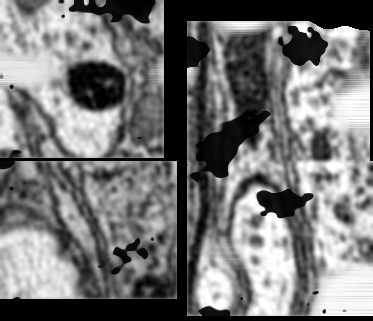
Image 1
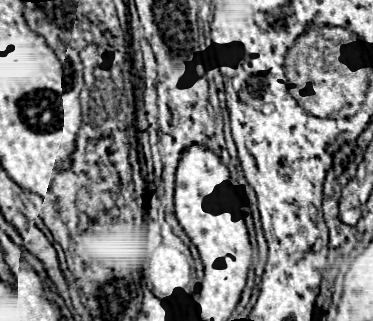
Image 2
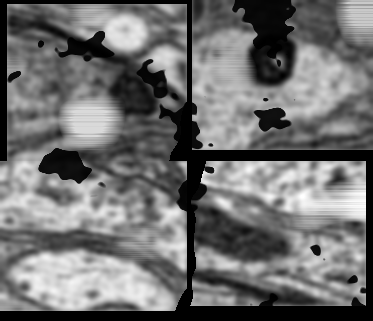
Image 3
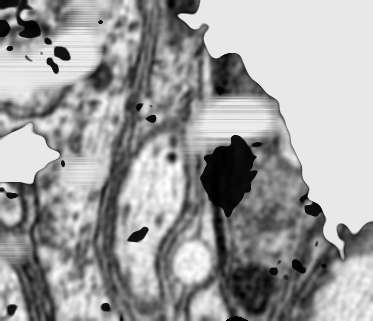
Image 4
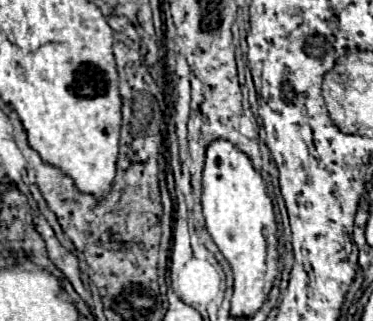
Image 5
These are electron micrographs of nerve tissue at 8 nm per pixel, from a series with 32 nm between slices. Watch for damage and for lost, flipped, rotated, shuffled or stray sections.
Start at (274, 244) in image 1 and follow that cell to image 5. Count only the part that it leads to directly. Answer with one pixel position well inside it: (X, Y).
(240, 217)

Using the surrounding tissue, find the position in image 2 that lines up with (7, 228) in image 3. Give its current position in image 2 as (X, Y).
(234, 126)

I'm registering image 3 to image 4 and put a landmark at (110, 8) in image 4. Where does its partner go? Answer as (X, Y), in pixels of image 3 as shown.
(269, 174)

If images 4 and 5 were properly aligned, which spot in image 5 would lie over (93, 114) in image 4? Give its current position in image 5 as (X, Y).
(297, 134)

